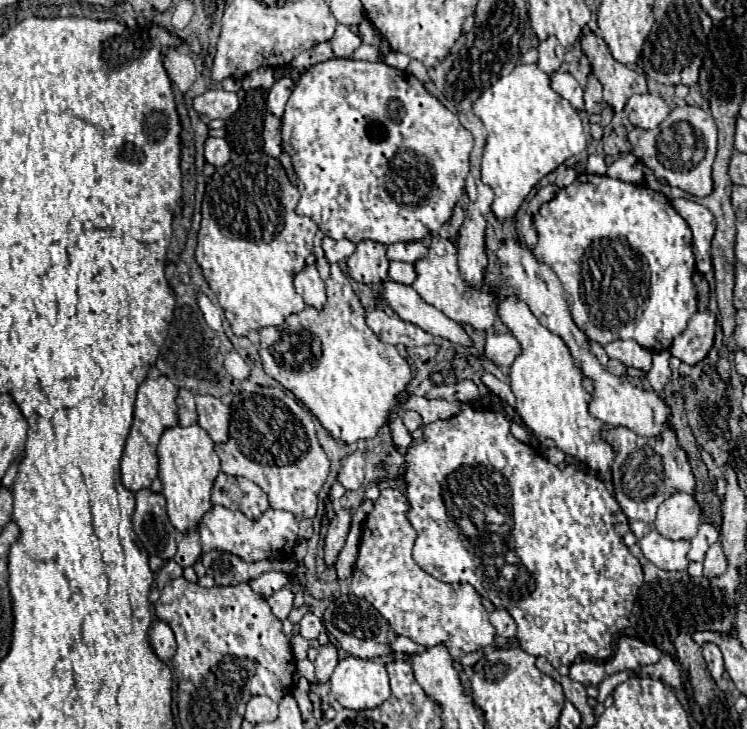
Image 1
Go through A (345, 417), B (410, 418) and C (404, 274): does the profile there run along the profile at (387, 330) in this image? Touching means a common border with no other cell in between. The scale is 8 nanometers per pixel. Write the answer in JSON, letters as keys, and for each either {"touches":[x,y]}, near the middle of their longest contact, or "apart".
{"A":{"touches":[376,335]},"B":"apart","C":"apart"}

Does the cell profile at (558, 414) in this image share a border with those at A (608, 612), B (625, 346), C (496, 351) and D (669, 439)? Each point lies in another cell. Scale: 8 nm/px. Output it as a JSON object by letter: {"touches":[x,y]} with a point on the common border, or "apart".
{"A":{"touches":[591,470]},"B":"apart","C":{"touches":[519,345]},"D":{"touches":[611,447]}}

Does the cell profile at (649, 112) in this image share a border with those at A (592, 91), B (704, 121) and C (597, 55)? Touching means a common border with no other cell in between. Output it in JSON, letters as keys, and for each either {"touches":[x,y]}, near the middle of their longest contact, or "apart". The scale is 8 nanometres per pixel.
{"A":"apart","B":{"touches":[656,127]},"C":{"touches":[632,95]}}

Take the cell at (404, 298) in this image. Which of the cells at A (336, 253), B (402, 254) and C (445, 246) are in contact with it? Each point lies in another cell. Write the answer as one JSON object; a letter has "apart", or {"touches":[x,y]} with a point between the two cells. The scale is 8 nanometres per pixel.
{"A":"apart","B":"apart","C":{"touches":[434,307]}}

